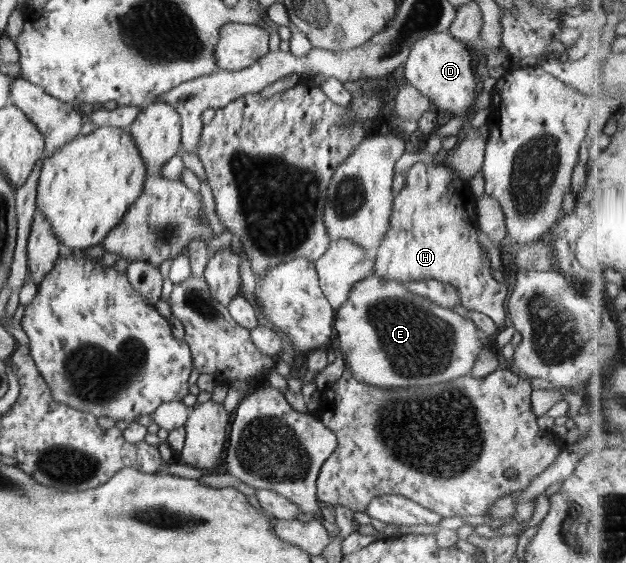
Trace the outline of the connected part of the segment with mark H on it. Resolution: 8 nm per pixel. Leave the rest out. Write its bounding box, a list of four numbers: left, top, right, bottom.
[374,161,507,330]

